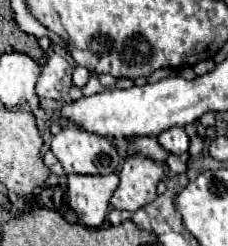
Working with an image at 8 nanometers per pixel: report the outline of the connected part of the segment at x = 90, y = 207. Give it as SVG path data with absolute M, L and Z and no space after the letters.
M77 175L67 177L67 197L71 209L77 213L79 221L87 227L101 227L107 211L109 199L119 185L119 177L111 175Z

